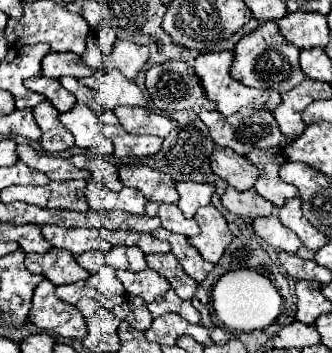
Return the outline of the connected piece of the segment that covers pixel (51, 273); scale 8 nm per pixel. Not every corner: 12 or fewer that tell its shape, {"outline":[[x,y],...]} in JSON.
{"outline":[[71,252],[27,254],[25,268],[55,286],[87,280]]}

